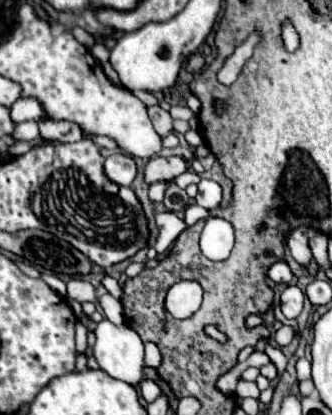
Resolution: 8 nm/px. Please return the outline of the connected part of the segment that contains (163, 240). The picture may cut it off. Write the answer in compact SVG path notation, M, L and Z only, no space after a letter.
M162 211L156 213L156 227L158 227L158 237L154 243L154 249L158 255L166 253L170 249L170 245L174 243L174 239L186 229L186 223L182 219L178 219L174 213L170 211Z

